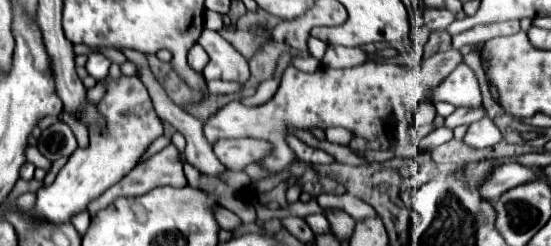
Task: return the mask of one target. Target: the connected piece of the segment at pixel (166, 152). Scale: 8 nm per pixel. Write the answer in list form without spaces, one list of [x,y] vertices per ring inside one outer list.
[[[174,144],[166,146],[162,152],[154,154],[144,164],[138,164],[118,184],[114,184],[100,198],[90,202],[88,212],[90,216],[94,216],[96,212],[100,212],[100,208],[106,208],[120,196],[142,196],[158,186],[174,186],[174,188],[186,186],[180,152]]]

